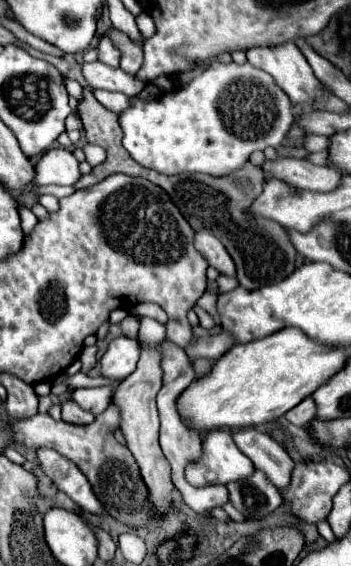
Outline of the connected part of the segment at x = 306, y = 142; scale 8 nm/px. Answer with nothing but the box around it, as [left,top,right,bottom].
[301,136,329,152]

